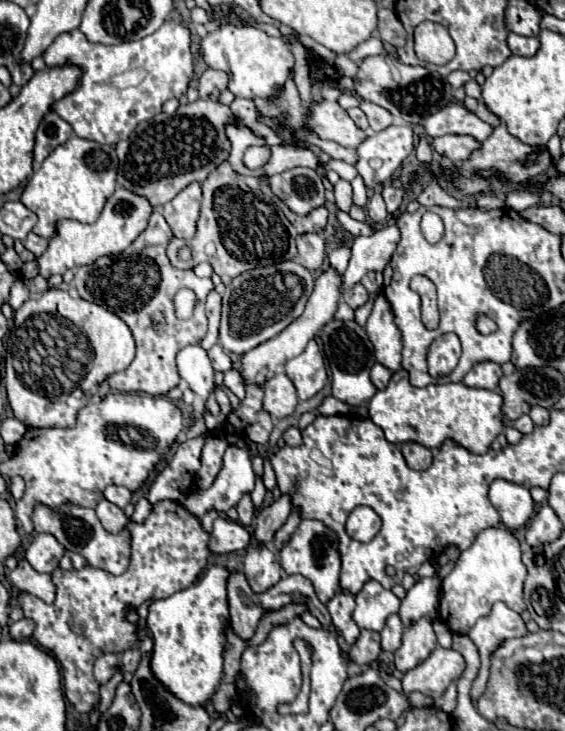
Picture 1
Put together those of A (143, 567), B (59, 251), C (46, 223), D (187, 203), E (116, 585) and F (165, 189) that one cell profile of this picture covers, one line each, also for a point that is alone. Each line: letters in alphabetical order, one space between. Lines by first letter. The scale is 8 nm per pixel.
A E
B
C
D
F

